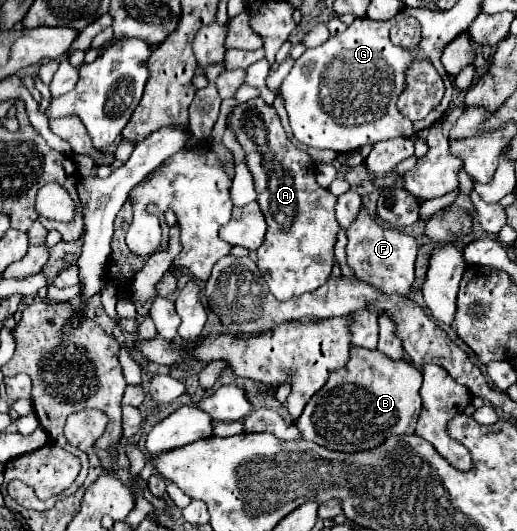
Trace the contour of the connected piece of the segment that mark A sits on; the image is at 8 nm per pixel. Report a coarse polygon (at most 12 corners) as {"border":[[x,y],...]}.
{"border":[[258,97],[226,127],[268,223],[270,293],[318,289],[334,265],[336,197]]}

